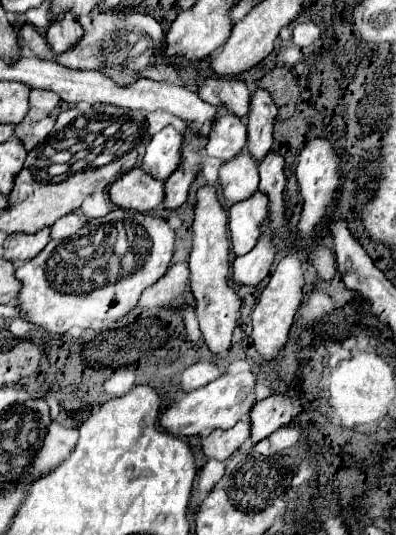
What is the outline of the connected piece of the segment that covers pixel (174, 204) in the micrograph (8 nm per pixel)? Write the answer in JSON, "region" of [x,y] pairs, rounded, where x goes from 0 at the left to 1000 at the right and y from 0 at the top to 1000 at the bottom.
{"region":[[[472,239],[462,284],[457,284],[462,288],[462,307],[437,329],[427,329],[417,336],[417,374],[412,374],[417,393],[447,393],[472,374],[477,348],[492,336],[497,318],[508,314],[508,292],[497,284],[503,265],[513,265],[508,254],[487,254]]]}

